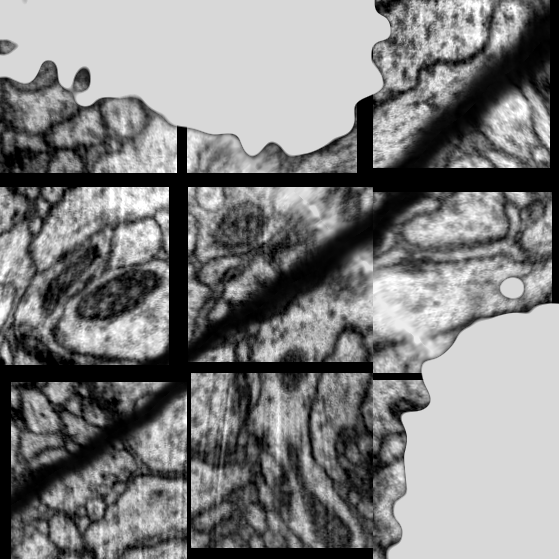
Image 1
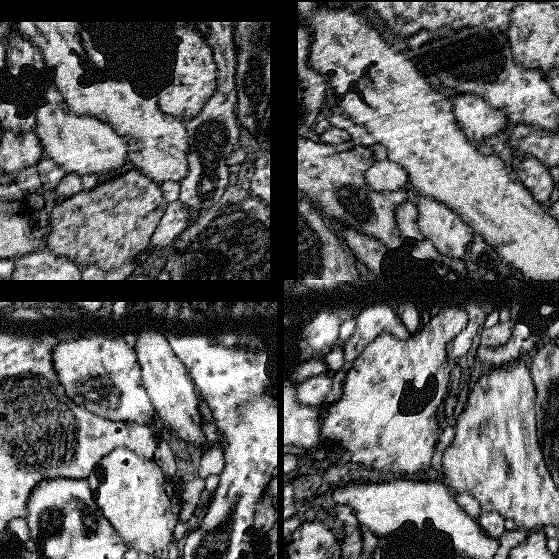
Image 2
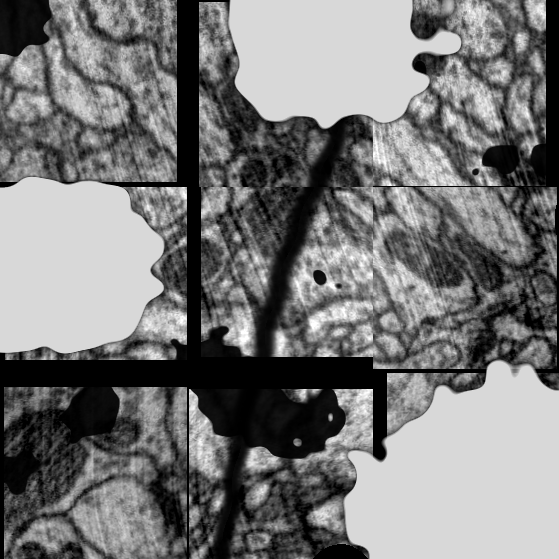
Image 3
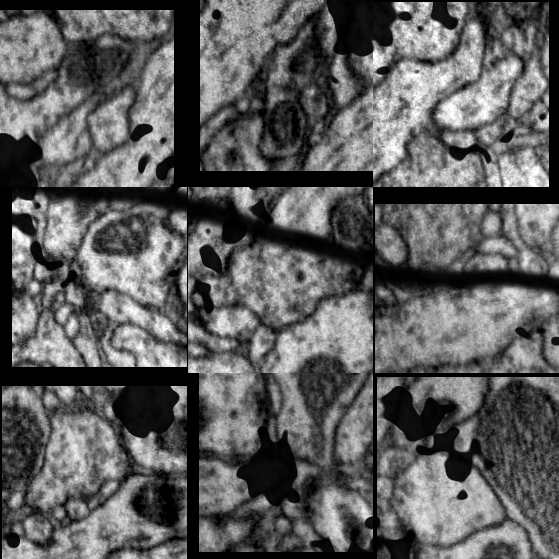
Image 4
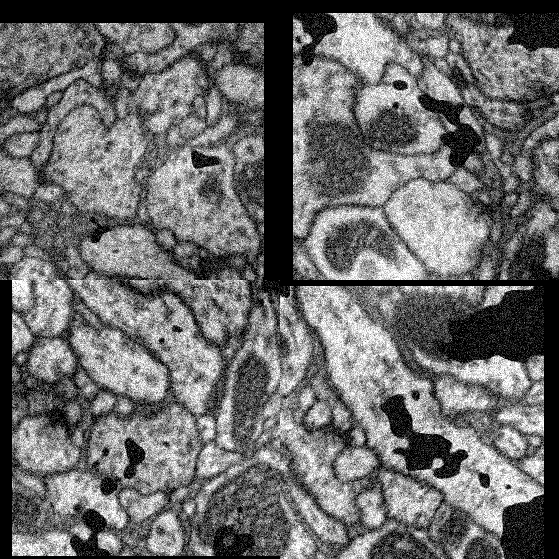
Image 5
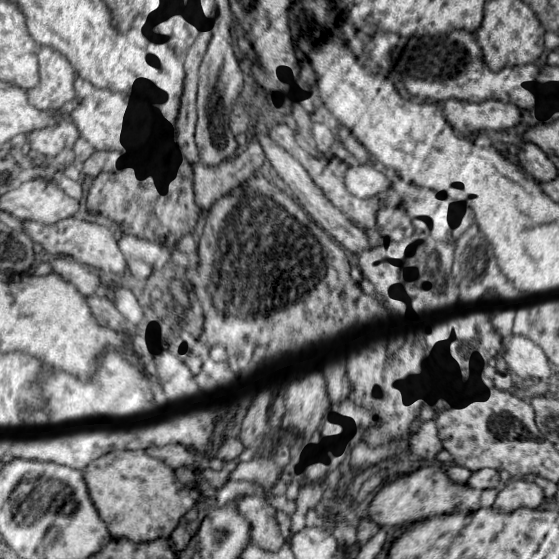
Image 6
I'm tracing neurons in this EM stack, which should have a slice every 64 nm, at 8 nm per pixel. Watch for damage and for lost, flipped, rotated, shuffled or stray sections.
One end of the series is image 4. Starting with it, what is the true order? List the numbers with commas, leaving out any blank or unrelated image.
4, 1, 3, 2, 5, 6

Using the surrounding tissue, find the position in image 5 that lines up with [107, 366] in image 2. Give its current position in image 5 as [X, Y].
[406, 112]

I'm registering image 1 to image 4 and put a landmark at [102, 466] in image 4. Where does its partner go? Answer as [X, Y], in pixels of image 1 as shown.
[110, 466]

